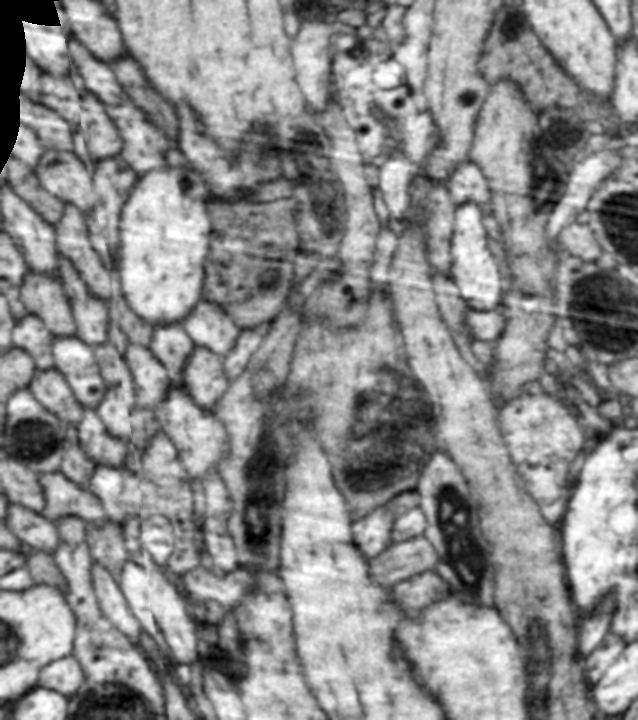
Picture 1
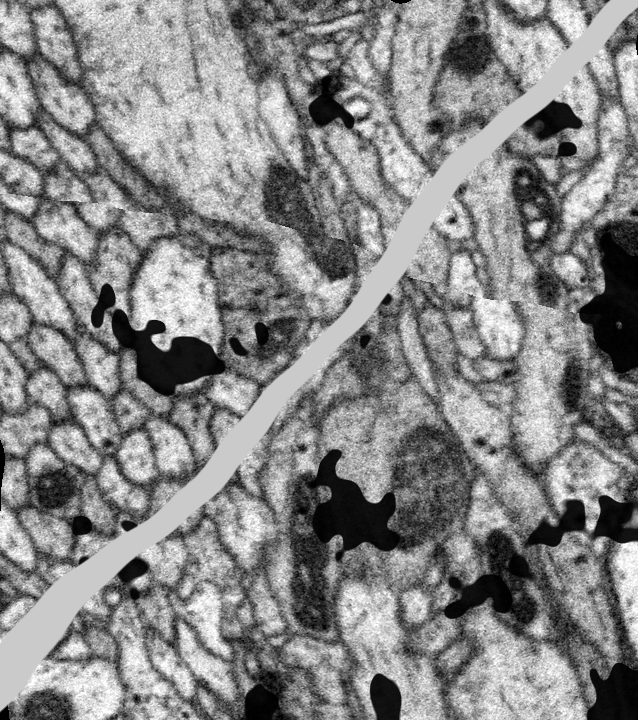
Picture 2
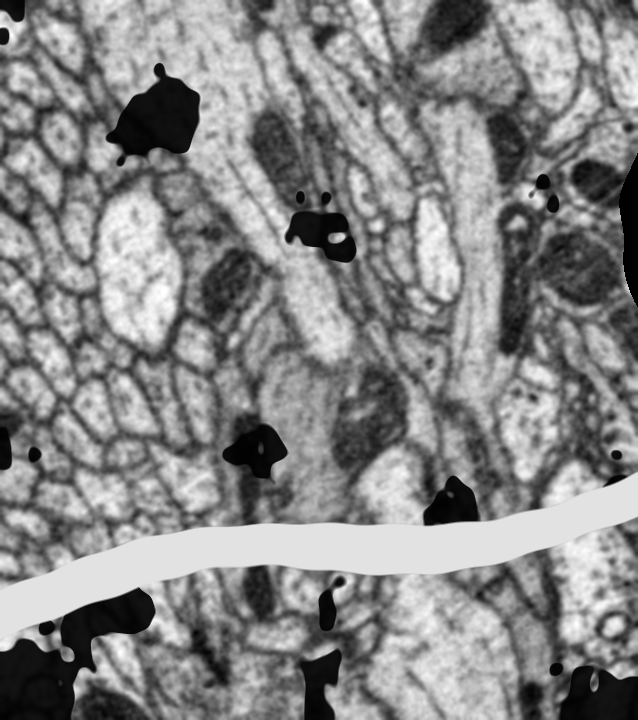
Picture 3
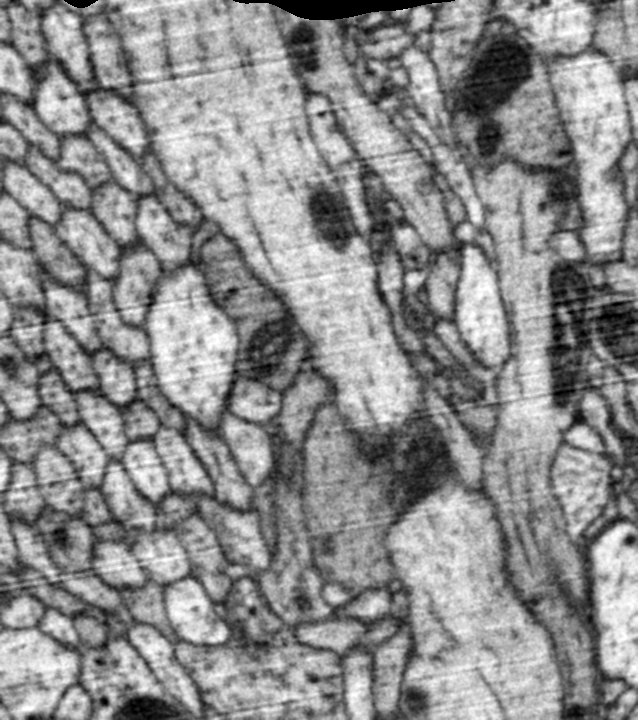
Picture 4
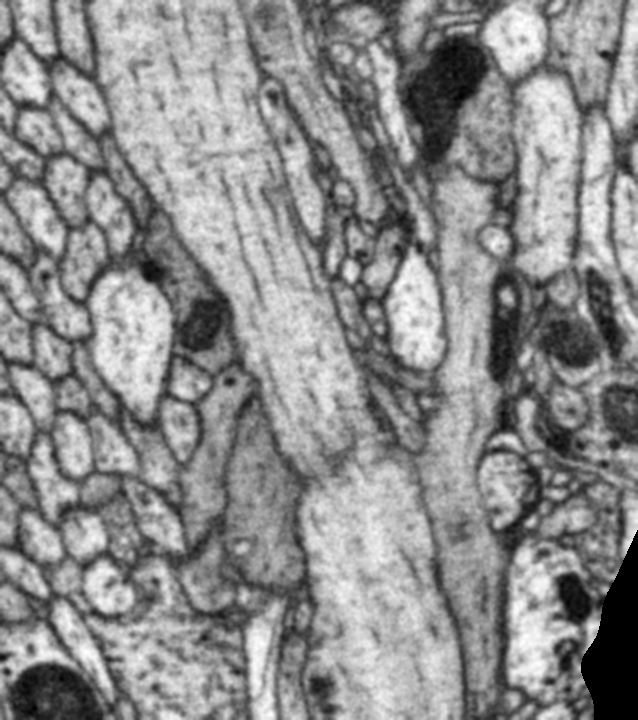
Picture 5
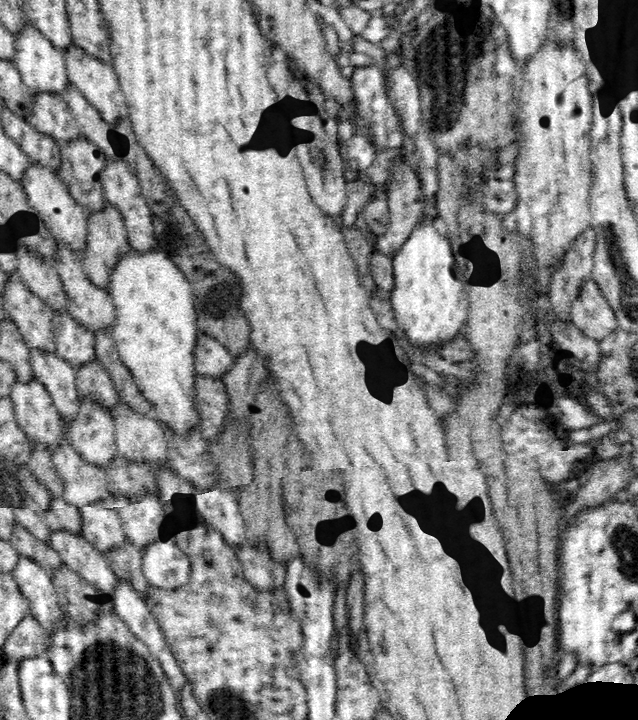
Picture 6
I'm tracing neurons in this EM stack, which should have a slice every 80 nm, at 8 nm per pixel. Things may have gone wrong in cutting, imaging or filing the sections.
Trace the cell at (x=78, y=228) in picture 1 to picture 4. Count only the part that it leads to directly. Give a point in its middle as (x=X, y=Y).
(x=131, y=344)

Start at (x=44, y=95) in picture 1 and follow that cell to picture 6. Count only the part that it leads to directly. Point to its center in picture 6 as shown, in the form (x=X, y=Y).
(x=51, y=115)

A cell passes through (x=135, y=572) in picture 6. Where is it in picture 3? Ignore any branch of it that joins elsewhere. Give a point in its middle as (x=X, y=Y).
(x=94, y=542)

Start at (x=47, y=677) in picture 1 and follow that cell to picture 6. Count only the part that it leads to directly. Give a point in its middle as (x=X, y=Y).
(x=28, y=639)

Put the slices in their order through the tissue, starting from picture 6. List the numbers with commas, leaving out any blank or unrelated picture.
6, 5, 4, 3, 2, 1

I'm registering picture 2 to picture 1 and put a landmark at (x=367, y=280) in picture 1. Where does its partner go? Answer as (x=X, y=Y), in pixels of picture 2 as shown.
(x=392, y=332)

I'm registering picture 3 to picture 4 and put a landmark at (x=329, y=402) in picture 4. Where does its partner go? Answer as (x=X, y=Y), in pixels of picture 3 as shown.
(x=282, y=359)

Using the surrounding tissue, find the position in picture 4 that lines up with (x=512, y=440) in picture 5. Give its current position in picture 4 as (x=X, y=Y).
(x=586, y=441)

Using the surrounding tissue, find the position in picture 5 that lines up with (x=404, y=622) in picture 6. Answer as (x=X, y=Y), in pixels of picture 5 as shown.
(x=345, y=663)

